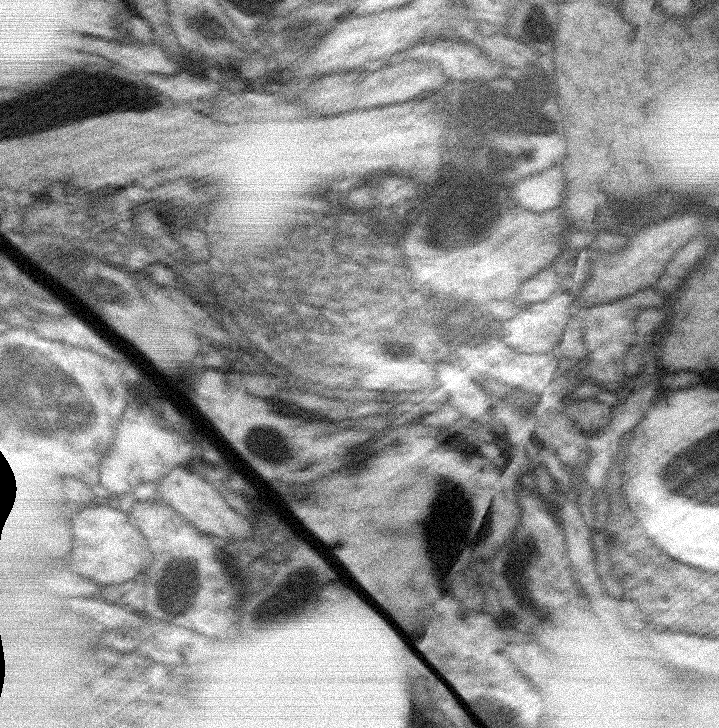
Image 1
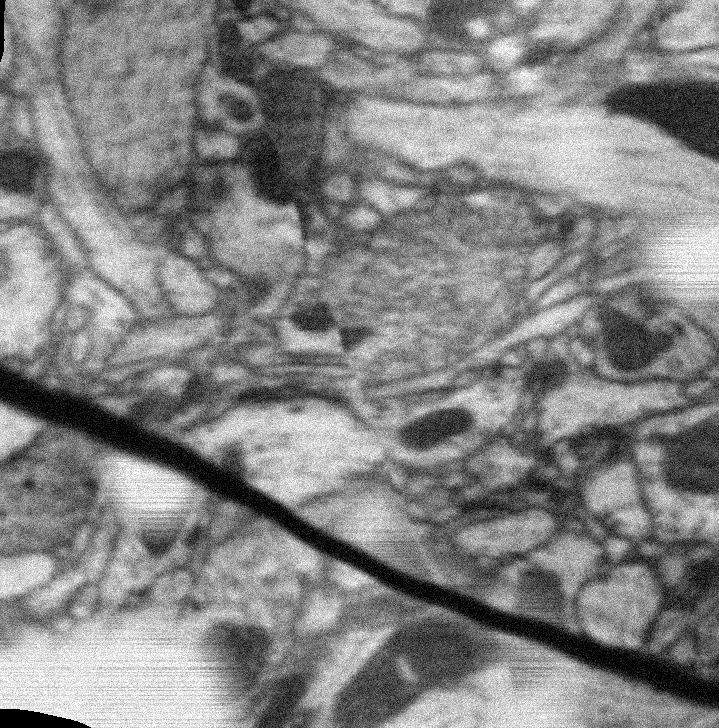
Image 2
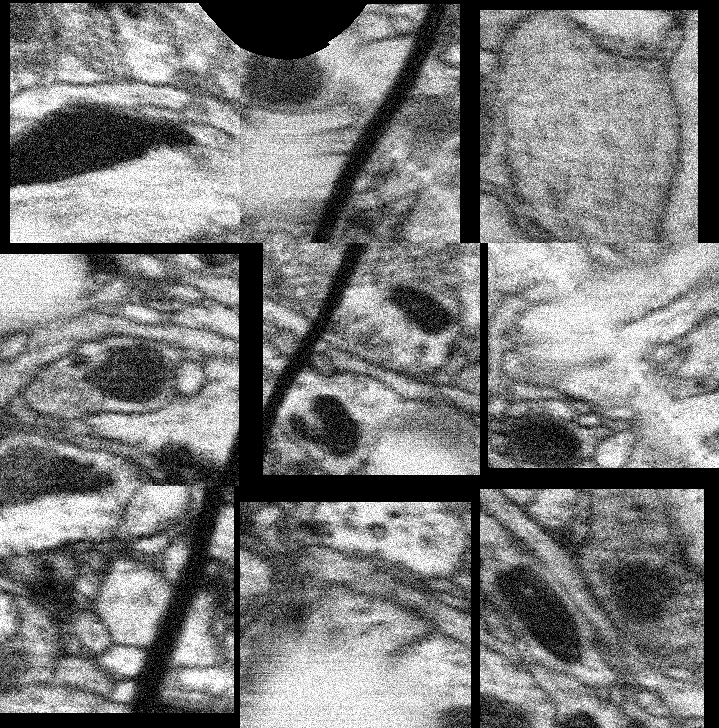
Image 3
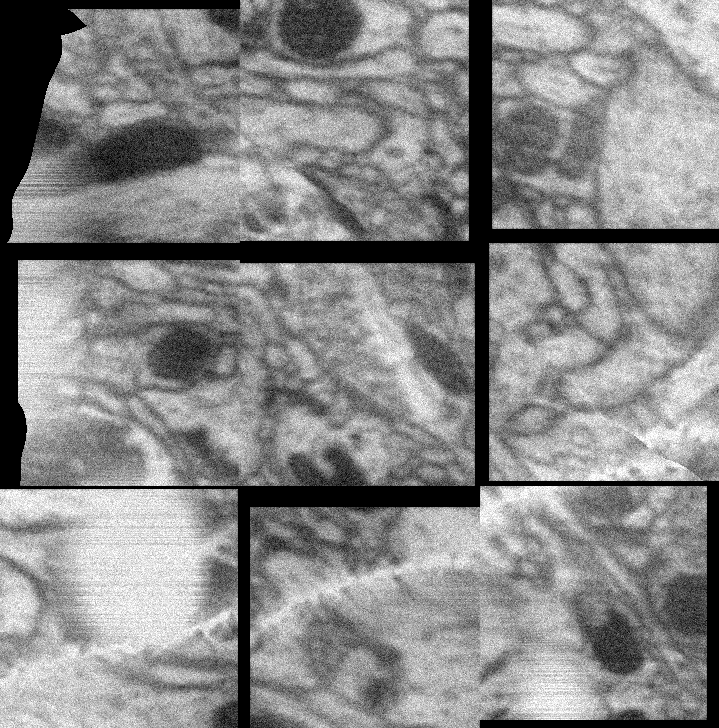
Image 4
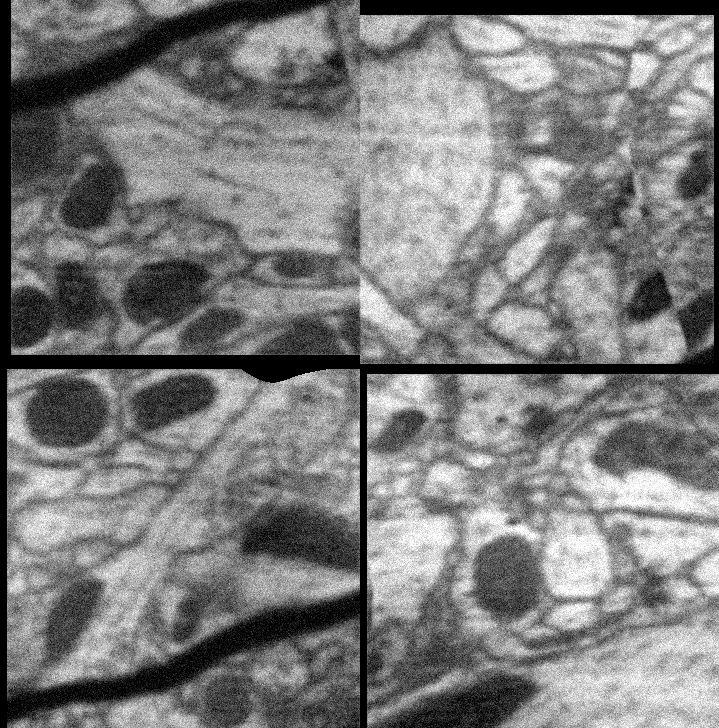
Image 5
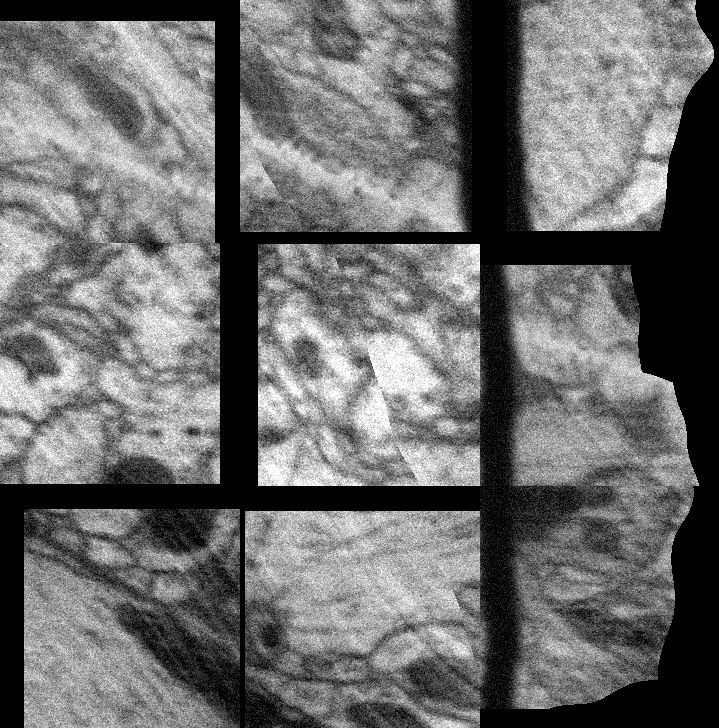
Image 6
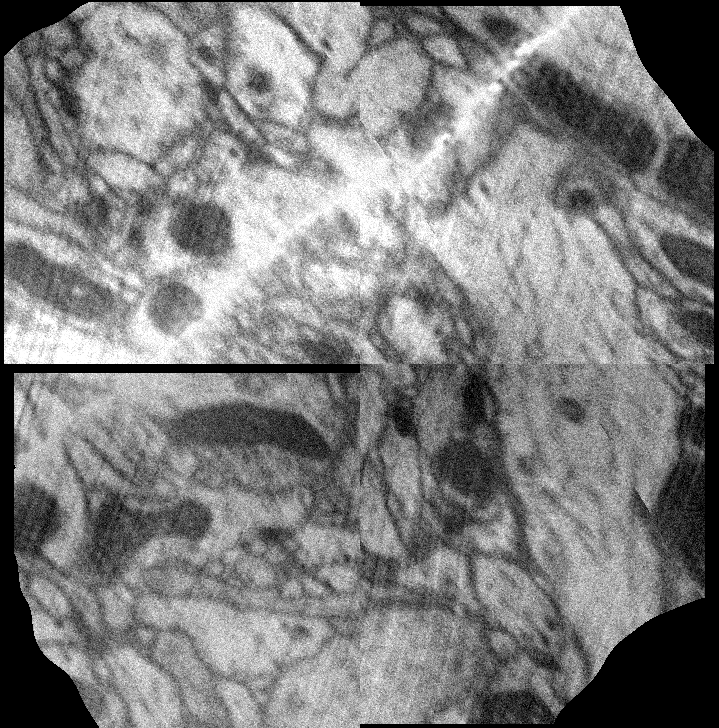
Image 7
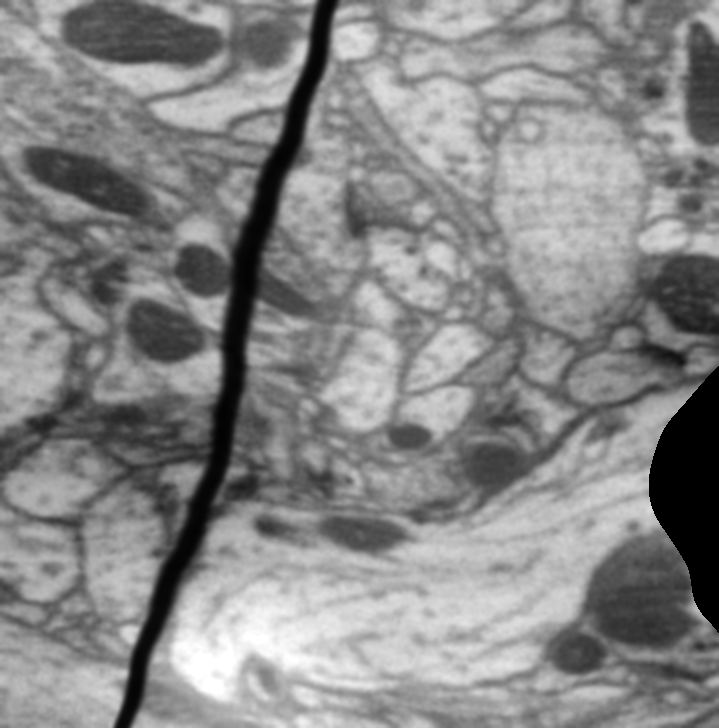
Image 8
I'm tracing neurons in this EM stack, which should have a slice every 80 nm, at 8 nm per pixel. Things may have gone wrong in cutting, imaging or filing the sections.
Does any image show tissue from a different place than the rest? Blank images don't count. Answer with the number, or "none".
none

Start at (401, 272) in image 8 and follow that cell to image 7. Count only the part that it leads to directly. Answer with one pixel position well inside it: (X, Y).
(314, 546)

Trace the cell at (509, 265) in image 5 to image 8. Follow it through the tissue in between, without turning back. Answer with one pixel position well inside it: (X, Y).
(441, 254)

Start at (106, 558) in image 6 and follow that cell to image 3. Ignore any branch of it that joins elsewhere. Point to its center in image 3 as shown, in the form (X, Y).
(120, 661)

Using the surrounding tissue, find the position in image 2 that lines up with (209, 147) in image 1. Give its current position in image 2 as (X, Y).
(540, 145)

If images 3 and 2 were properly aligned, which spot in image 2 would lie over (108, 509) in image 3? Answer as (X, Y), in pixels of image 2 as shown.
(655, 507)

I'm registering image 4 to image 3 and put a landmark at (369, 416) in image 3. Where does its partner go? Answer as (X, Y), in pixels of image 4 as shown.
(381, 466)

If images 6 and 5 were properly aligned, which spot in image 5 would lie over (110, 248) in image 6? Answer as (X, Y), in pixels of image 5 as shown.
(200, 696)

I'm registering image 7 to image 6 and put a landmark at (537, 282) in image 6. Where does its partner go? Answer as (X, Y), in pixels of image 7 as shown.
(467, 622)

